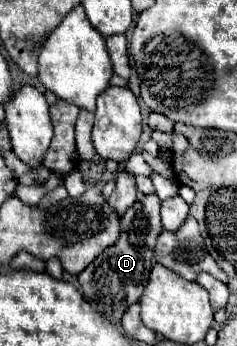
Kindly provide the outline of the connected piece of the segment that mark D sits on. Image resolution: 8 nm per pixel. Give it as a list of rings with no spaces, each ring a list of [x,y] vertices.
[[[146,194],[136,200],[120,218],[120,238],[108,250],[104,250],[84,272],[78,274],[84,298],[88,304],[112,324],[118,324],[128,306],[140,300],[144,286],[152,270],[152,250],[156,236],[162,232],[160,224],[160,200],[156,194]]]

